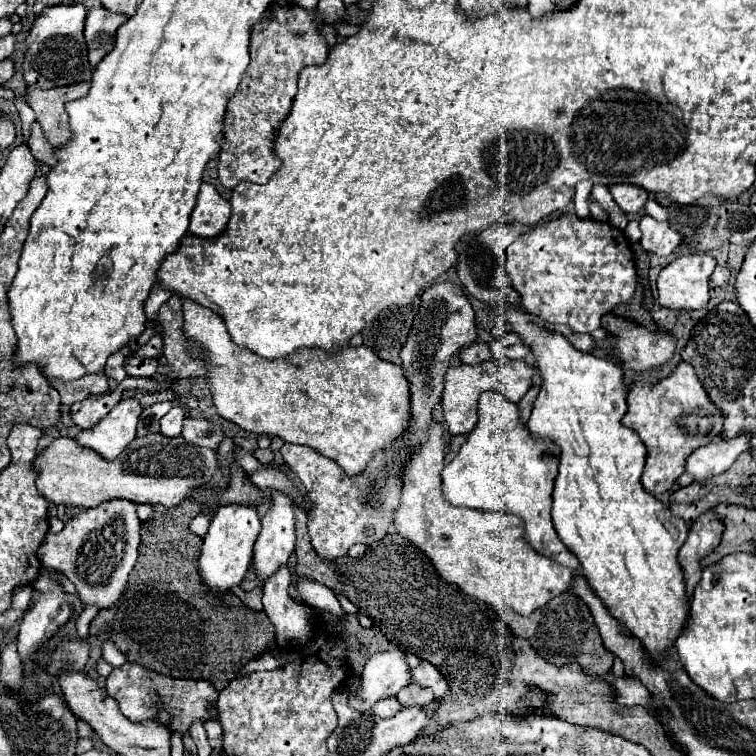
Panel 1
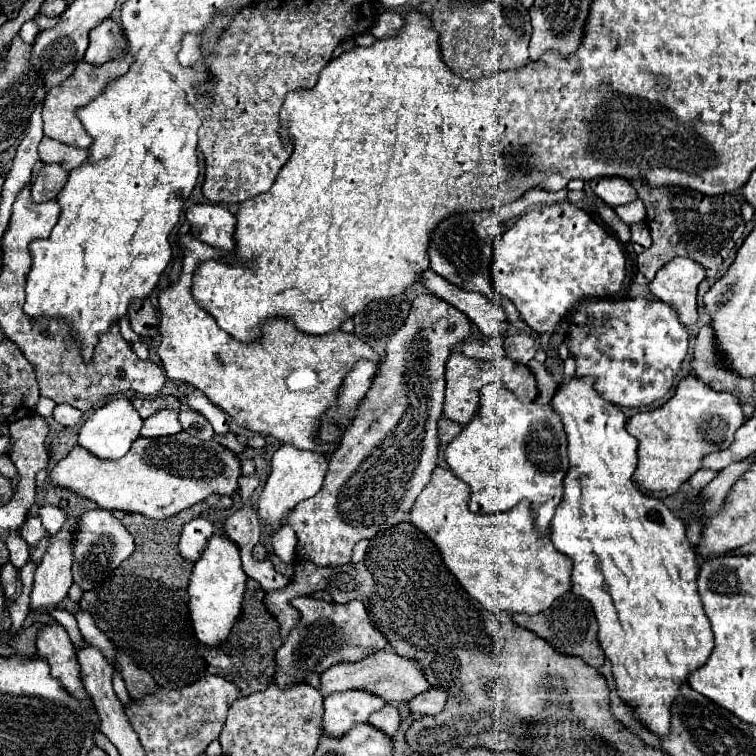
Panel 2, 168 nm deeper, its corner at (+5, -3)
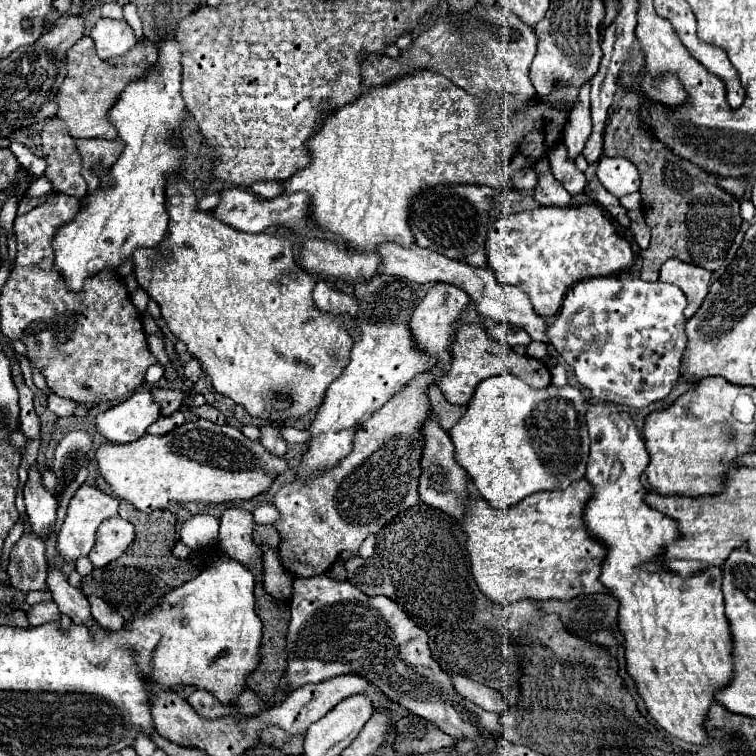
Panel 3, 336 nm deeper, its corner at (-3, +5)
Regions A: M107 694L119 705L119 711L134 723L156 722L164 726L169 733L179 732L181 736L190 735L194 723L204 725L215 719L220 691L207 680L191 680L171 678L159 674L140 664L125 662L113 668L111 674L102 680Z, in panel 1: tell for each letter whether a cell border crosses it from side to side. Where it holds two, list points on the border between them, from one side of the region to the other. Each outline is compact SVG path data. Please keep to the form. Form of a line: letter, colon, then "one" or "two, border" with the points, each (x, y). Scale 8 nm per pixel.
A: one

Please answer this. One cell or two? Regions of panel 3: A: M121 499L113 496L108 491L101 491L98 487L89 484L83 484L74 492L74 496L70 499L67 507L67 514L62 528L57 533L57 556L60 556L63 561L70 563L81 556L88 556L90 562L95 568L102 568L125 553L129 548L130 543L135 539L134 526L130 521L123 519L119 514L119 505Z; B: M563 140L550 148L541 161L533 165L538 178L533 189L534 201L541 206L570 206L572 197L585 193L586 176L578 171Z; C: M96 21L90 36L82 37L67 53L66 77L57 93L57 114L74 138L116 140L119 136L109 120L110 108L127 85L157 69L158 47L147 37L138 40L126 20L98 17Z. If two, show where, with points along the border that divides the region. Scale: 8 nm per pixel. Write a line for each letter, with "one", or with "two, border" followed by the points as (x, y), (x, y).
A: two, border (119, 514), (110, 516), (97, 527), (95, 541), (88, 555)
B: two, border (545, 156), (553, 176), (571, 197)
C: two, border (90, 36), (95, 52), (104, 59), (115, 58), (128, 51), (137, 39)

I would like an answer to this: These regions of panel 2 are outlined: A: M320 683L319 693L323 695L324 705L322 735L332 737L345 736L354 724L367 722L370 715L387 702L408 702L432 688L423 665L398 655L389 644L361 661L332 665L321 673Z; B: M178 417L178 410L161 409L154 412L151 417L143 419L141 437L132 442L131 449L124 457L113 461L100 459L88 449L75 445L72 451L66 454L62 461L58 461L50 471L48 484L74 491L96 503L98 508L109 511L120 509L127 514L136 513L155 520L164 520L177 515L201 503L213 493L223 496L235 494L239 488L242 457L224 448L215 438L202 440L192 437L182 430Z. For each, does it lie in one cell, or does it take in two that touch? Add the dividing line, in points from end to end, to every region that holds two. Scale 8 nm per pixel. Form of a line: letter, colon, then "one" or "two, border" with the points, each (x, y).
A: two, border (323, 698), (331, 692), (353, 687), (364, 688), (387, 701)
B: two, border (182, 431), (179, 430), (174, 434), (155, 437), (141, 436)

